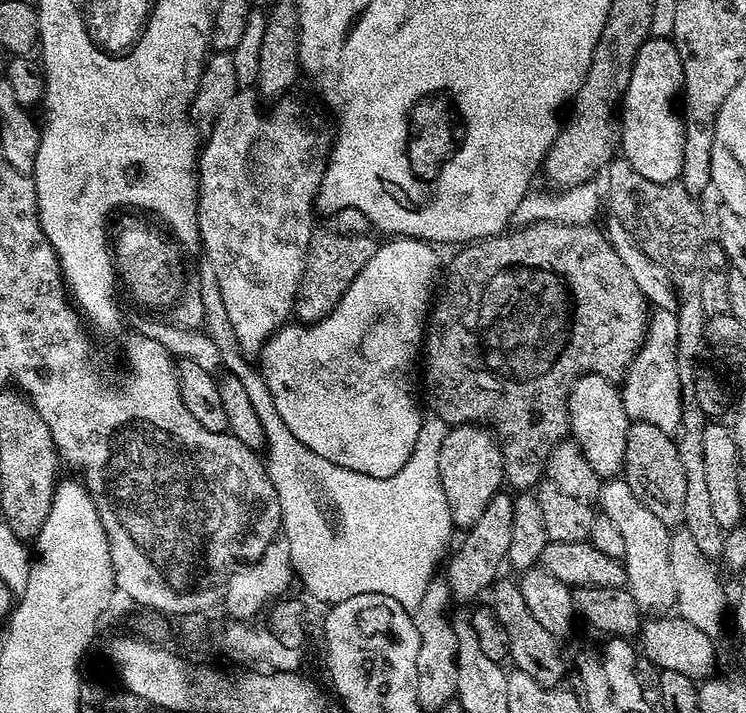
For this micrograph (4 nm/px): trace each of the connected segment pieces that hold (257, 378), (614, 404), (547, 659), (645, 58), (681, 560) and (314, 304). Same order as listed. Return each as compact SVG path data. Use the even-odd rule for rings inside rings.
M207 262L201 263L199 269L211 328L208 336L218 346L223 367L231 376L238 378L242 386L246 386L246 395L262 422L264 468L272 483L283 489L282 528L292 528L292 544L296 544L296 536L300 536L304 528L312 528L312 524L320 528L320 517L326 514L325 500L332 507L335 523L344 527L348 544L360 544L360 548L364 548L364 568L372 568L372 576L368 576L368 584L364 584L364 588L376 588L374 594L388 592L386 598L400 596L400 602L404 600L403 607L405 604L418 606L418 602L422 602L422 594L426 594L426 586L437 575L439 568L436 567L439 564L441 567L453 543L450 506L446 506L446 494L438 474L438 454L442 454L442 442L446 442L450 426L442 418L425 415L420 421L418 442L414 442L414 450L406 466L390 478L370 478L314 454L314 450L290 434L286 422L282 422L278 414L278 406L274 406L270 388L259 371L248 365L249 357L240 351L214 270Z
M593 372L576 379L568 395L568 426L571 439L578 442L594 474L602 478L616 478L623 473L629 423L620 388L613 381Z
M497 579L490 589L490 607L492 613L502 622L502 630L506 630L508 639L508 655L515 671L522 674L530 674L534 682L538 682L544 688L555 688L561 683L560 675L564 672L564 660L560 657L561 641L550 634L550 630L544 629L530 614L526 602L522 599L519 583L515 579Z
M649 38L642 50L638 50L638 58L634 58L634 70L630 70L630 86L626 86L620 109L620 146L623 159L634 166L642 178L650 178L650 182L671 184L679 181L684 153L684 122L677 104L683 83L682 58L678 58L675 44L671 39Z
M676 530L670 535L670 574L674 577L675 611L686 622L694 622L702 634L719 637L724 628L724 611L729 611L730 596L724 593L724 584L716 573L713 557L702 554L687 530Z
M313 231L304 259L302 278L296 291L295 319L303 325L317 324L322 318L329 316L346 294L350 282L354 282L354 278L362 270L362 266L366 266L366 262L374 258L377 247L377 241L372 241L368 236Z

